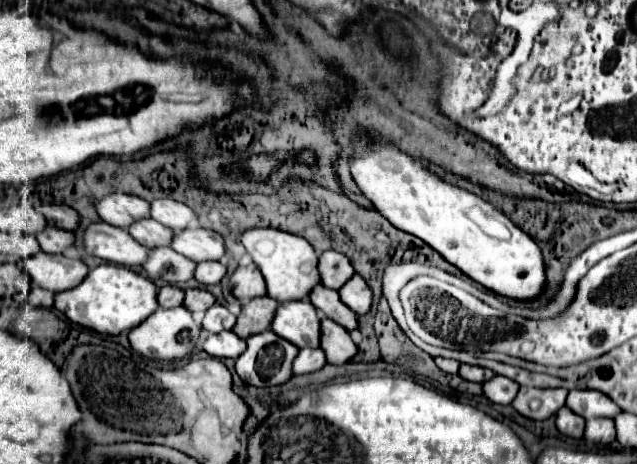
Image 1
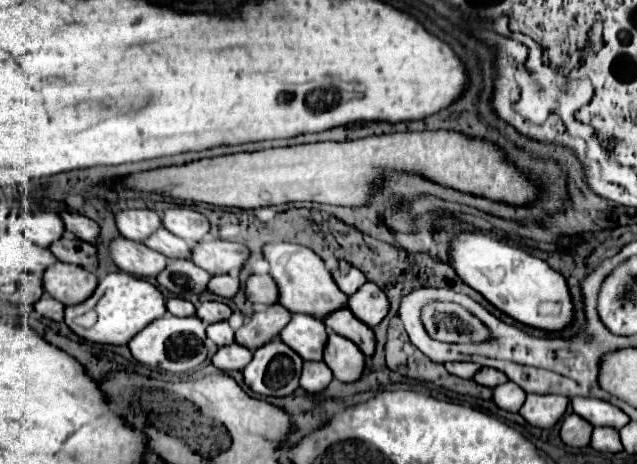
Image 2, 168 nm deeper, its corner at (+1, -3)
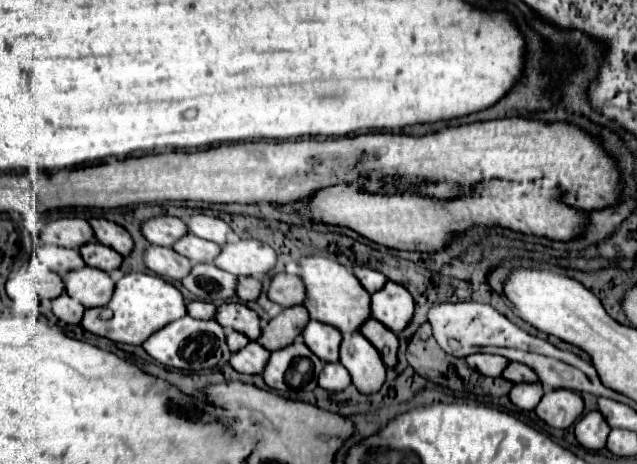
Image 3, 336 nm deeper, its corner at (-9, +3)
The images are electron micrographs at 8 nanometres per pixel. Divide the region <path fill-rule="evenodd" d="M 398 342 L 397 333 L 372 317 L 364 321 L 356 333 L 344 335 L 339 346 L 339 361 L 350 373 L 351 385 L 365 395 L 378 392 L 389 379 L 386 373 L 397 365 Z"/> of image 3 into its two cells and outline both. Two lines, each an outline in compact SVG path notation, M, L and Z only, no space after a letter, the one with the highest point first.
M372 317L360 325L359 332L373 344L389 371L397 365L399 349L397 333Z
M359 331L344 335L339 346L339 361L350 373L351 385L362 394L378 392L389 379L386 377L389 370L379 352Z

